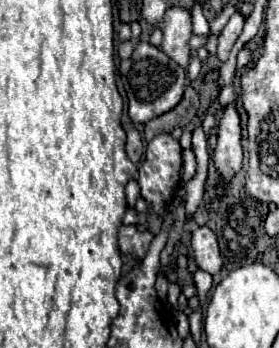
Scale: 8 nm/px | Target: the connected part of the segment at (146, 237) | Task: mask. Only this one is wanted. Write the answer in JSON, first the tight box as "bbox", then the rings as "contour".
{"bbox":[119,226,153,266],"contour":[[[121,226],[119,230],[119,250],[125,254],[131,254],[137,260],[137,266],[147,254],[147,248],[153,242],[151,232],[139,232],[135,226]]]}

